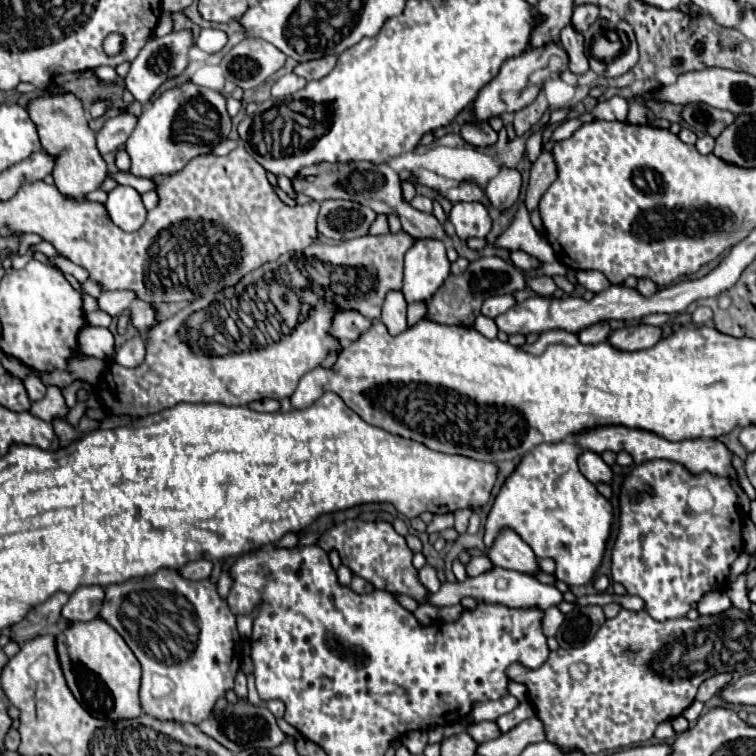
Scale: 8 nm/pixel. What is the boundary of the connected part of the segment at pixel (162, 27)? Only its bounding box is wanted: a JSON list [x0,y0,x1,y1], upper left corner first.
[155,12,173,36]

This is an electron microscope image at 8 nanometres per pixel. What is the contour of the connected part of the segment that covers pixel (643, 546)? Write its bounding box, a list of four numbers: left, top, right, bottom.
[611,460,743,622]

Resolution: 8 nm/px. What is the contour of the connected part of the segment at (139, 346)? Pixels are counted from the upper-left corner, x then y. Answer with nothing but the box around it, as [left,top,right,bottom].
[115,336,145,368]

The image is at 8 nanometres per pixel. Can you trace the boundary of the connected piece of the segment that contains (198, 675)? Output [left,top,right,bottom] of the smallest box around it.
[99,570,241,724]

